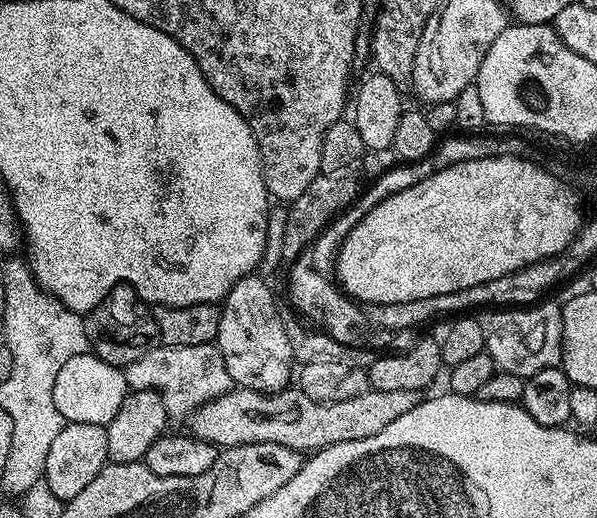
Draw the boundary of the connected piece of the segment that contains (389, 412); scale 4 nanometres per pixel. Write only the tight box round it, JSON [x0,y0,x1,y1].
[220,384,403,452]

